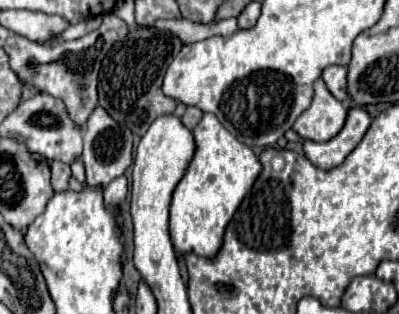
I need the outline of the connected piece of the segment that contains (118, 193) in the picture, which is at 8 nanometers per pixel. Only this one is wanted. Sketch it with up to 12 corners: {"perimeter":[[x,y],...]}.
{"perimeter":[[117,177],[105,189],[105,203],[119,205],[127,195],[127,177]]}

